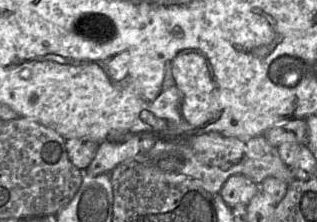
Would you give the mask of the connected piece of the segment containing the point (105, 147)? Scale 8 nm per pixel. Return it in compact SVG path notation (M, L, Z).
M140 135L133 136L122 143L101 142L92 162L84 172L91 176L111 173L120 163L129 159L137 160L140 151Z

